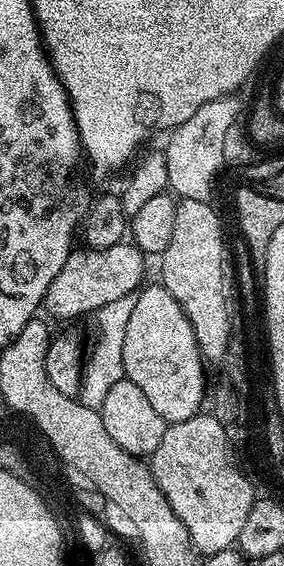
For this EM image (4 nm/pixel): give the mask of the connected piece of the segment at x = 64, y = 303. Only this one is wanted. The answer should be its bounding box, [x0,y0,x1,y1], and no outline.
[43,242,146,319]

